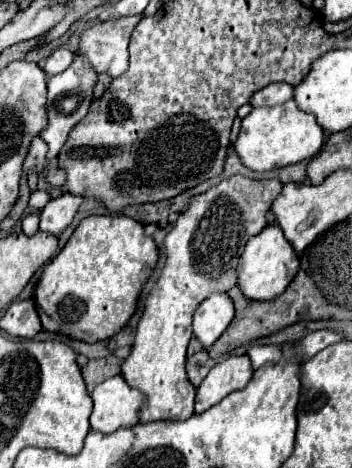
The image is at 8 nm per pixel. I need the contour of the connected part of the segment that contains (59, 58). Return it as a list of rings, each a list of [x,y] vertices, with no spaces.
[[[56,49],[44,63],[44,71],[48,77],[62,73],[64,69],[68,69],[68,65],[74,61],[74,53],[68,49]]]

